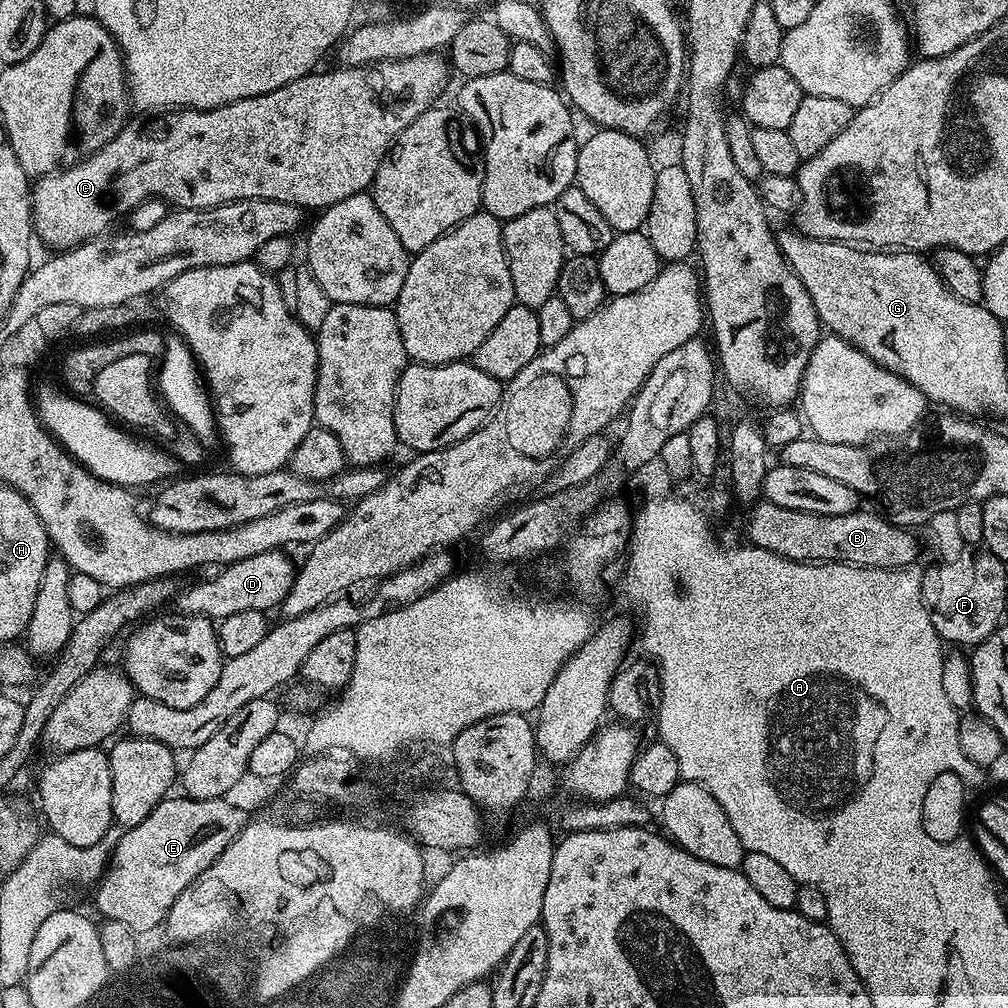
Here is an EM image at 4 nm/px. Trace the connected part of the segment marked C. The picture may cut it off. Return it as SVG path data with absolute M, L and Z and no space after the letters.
M441 56L383 60L360 68L335 66L329 72L317 71L273 92L226 106L160 110L145 115L145 120L129 119L122 131L98 151L61 167L59 172L39 177L31 185L35 235L39 243L41 240L49 244L52 250L76 248L107 233L119 212L128 212L156 195L180 210L217 208L235 200L273 200L297 204L302 210L323 210L334 202L342 202L342 198L368 192L378 166L402 130L433 107L443 94L450 64Z

